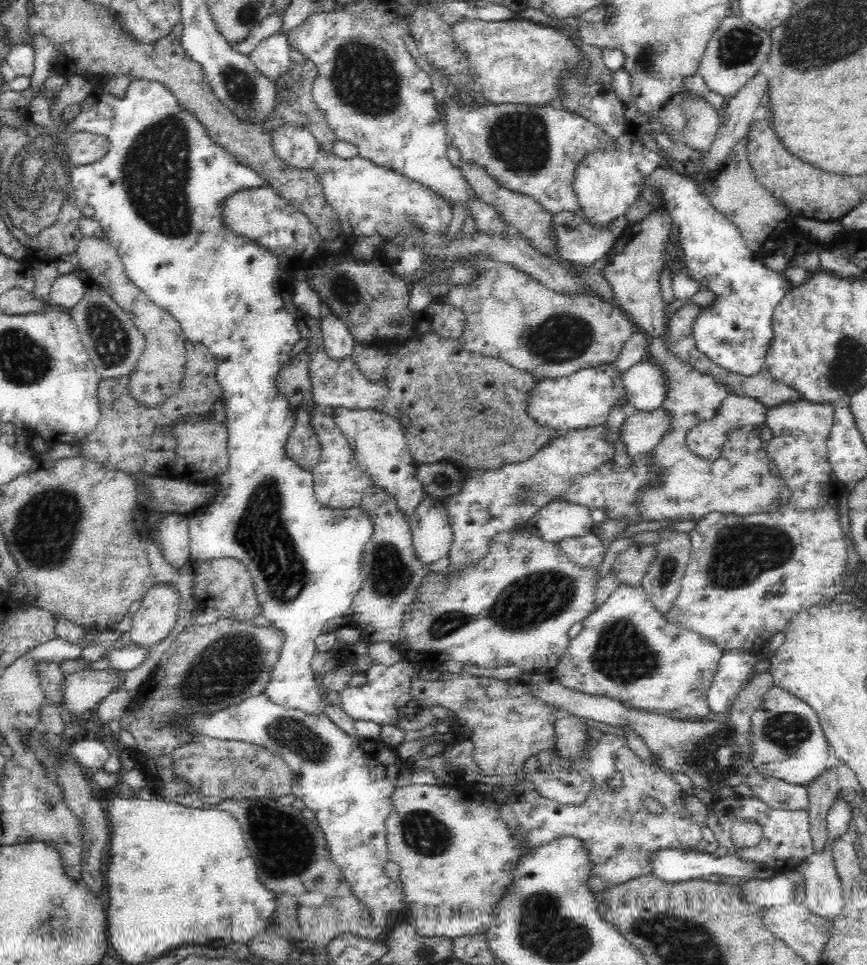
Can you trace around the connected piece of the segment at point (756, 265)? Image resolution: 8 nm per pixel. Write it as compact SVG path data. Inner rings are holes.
M664 166L654 173L653 181L658 181L660 194L665 202L666 210L672 222L679 227L680 246L684 252L682 259L689 277L700 283L700 288L714 292L715 298L706 306L706 310L696 318L694 337L697 348L722 368L749 377L755 375L764 365L767 351L773 340L772 313L774 307L782 300L794 286L786 280L785 275L769 270L748 247L738 229L730 221L724 219L696 191L695 183L687 176L682 176Z

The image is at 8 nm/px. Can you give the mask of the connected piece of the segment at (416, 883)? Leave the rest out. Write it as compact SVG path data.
M415 784L409 786L396 787L392 793L392 810L385 821L385 831L387 832L386 852L387 860L400 866L399 880L403 893L406 908L408 909L408 918L412 918L412 926L416 929L416 934L421 937L446 937L454 939L462 936L476 936L485 934L491 925L493 915L495 914L495 904L501 897L501 894L509 882L512 880L513 867L520 856L521 841L514 837L512 829L500 817L499 804L495 799L486 798L484 794L479 795L474 787L467 786L463 788L448 788L437 785Z

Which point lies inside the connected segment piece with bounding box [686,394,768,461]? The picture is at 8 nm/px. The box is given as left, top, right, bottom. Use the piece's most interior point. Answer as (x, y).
(705, 440)

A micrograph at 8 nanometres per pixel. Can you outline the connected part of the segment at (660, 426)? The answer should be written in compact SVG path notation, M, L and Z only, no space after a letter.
M663 406L654 410L635 410L622 424L622 439L630 457L652 451L670 432L674 413Z

